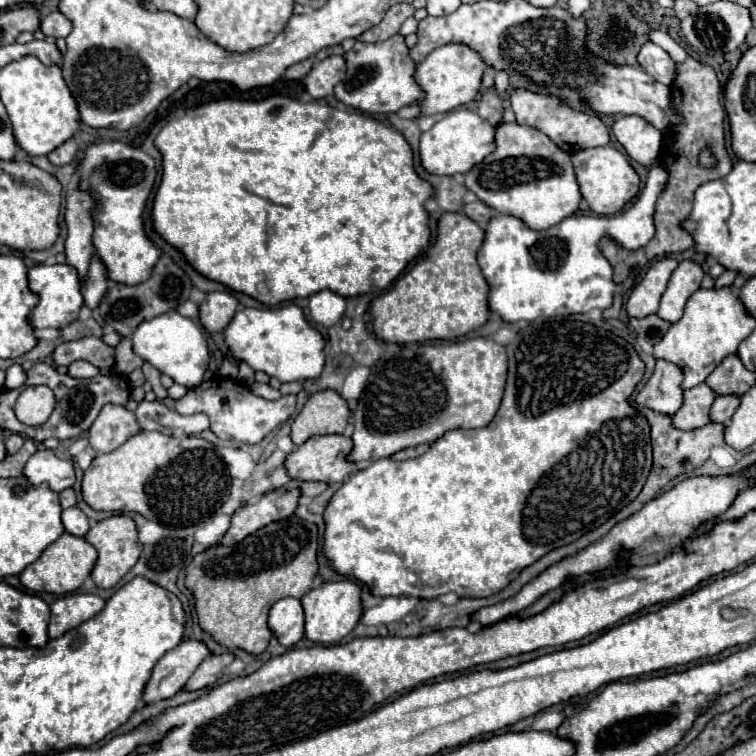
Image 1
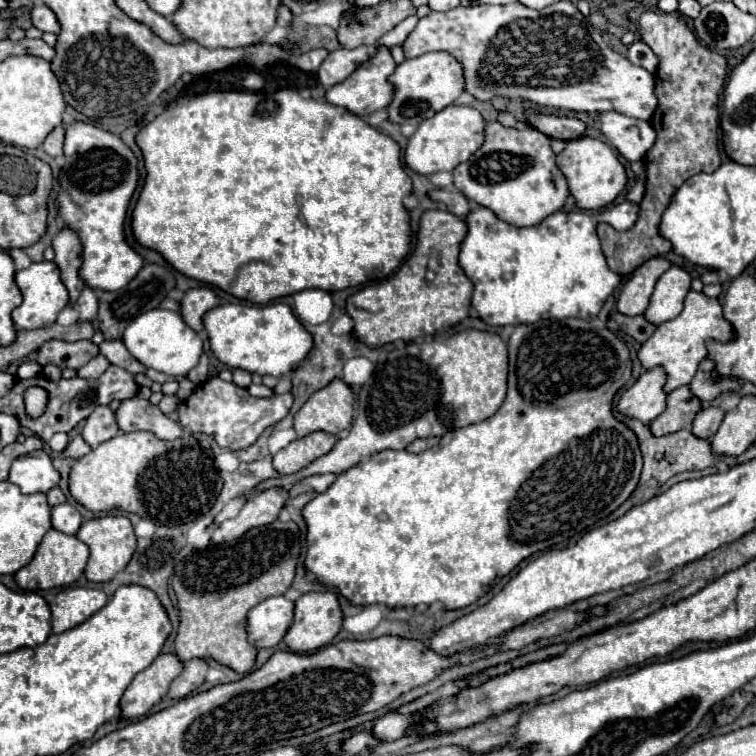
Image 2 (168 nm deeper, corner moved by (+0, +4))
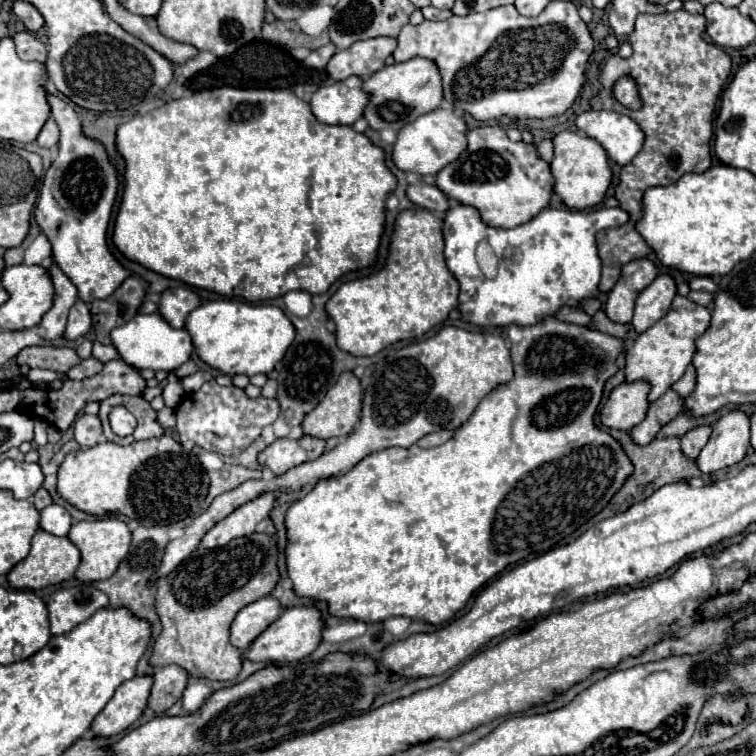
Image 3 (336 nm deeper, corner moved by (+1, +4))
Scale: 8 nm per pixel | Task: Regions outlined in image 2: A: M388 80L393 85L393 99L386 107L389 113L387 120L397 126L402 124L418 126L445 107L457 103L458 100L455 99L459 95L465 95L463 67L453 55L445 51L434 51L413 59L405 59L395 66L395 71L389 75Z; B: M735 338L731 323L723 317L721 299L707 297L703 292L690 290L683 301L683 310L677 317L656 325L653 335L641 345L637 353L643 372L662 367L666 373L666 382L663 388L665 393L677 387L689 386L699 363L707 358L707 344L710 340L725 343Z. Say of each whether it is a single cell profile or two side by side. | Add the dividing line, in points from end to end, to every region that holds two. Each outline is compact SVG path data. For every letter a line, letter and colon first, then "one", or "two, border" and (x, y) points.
A: one
B: one

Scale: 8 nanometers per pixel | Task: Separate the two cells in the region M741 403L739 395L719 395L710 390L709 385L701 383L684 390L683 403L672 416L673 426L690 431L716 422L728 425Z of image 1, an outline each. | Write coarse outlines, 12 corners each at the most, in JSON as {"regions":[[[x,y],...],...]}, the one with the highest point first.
{"regions":[[[706,383],[684,390],[673,426],[690,431],[712,423],[717,397]],[[719,395],[712,422],[728,425],[741,403],[739,395]]]}

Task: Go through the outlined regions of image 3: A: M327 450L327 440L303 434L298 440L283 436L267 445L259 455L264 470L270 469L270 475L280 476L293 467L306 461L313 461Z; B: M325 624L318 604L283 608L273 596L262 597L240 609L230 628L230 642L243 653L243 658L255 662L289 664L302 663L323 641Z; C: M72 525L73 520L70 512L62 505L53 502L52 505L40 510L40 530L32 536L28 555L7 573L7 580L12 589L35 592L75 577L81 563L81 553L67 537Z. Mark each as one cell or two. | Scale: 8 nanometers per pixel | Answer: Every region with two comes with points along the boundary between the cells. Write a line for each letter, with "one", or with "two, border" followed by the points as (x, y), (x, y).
A: one
B: two, border (283, 608), (279, 616), (251, 643), (244, 654)
C: two, border (40, 528), (58, 536), (66, 537)

